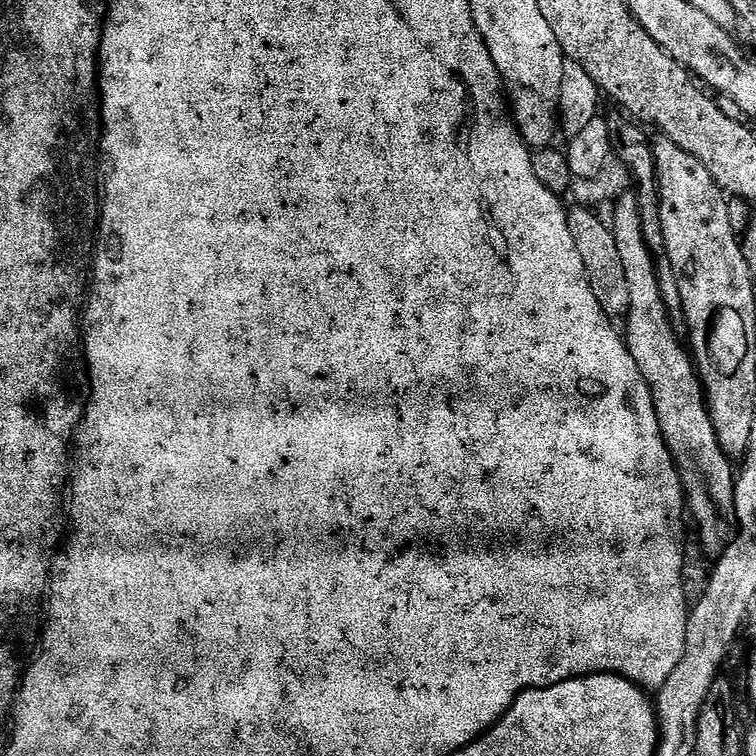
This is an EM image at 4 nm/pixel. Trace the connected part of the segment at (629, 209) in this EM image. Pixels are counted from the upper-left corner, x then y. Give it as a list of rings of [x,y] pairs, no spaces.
[[[627,194],[616,201],[614,205],[616,213],[613,214],[612,220],[610,216],[610,227],[618,242],[618,254],[622,254],[622,266],[626,270],[626,282],[630,282],[630,310],[626,317],[626,323],[628,323],[626,343],[632,350],[636,369],[644,376],[644,381],[652,392],[652,401],[656,403],[656,417],[660,423],[660,433],[664,435],[664,442],[672,452],[672,458],[676,461],[676,467],[679,468],[684,482],[687,511],[696,519],[696,524],[700,527],[700,540],[704,543],[705,550],[712,555],[712,558],[719,558],[730,543],[730,524],[729,521],[728,524],[724,521],[720,508],[731,509],[736,503],[736,476],[734,468],[732,472],[733,461],[724,453],[718,442],[716,426],[712,421],[704,386],[696,371],[693,357],[685,341],[683,339],[680,341],[676,337],[675,330],[672,329],[674,320],[668,314],[668,307],[662,298],[662,290],[656,273],[657,257],[648,247],[642,230],[640,205],[637,197],[632,196],[632,194]]]

